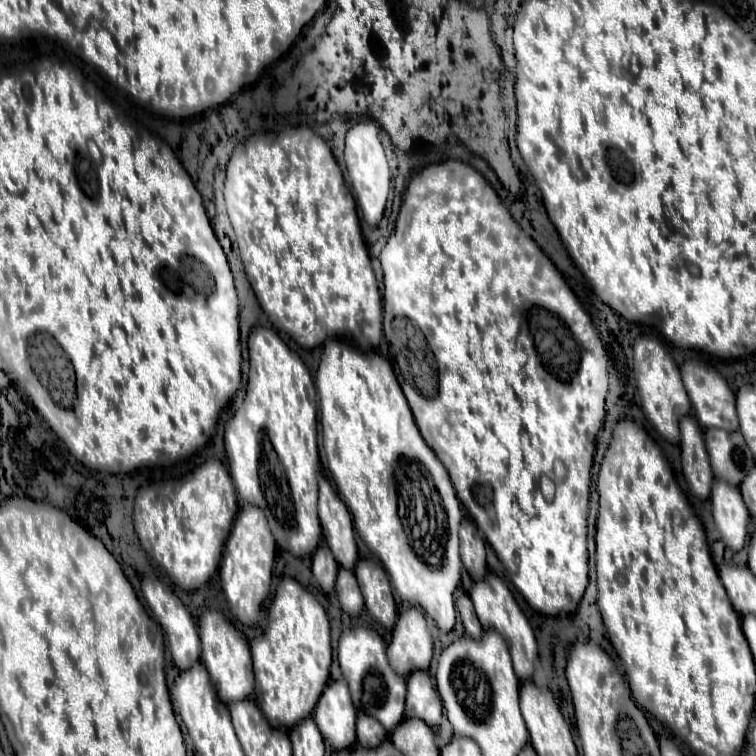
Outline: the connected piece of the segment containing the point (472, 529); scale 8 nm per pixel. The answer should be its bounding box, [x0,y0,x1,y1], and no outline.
[459,518,487,580]

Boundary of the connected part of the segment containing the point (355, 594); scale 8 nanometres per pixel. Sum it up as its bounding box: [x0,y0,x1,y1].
[335,570,363,616]

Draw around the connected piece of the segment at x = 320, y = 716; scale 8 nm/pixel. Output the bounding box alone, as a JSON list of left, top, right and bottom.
[313,682,357,750]

